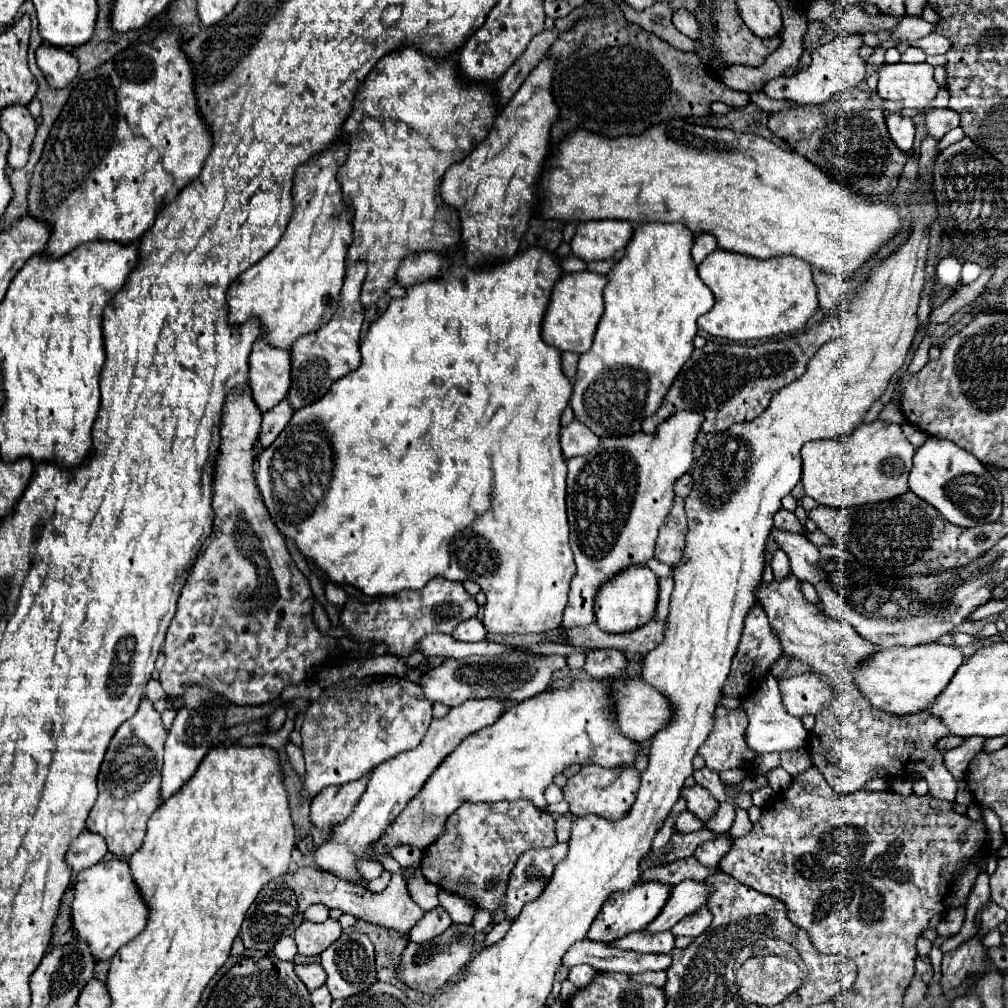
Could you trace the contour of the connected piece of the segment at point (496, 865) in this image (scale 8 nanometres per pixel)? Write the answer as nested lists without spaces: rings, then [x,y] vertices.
[[[527,799],[519,801],[499,801],[495,805],[487,803],[463,803],[455,813],[449,815],[443,833],[435,839],[435,843],[429,847],[427,855],[421,859],[421,873],[427,883],[439,885],[441,889],[463,895],[469,899],[477,909],[485,909],[495,913],[505,899],[507,879],[511,869],[515,867],[521,853],[537,847],[551,847],[555,845],[555,819],[543,809],[537,809]]]

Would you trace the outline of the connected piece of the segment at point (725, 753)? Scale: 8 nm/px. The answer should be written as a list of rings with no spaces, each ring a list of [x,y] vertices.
[[[723,705],[715,711],[713,729],[707,741],[699,747],[699,755],[705,759],[707,767],[713,771],[725,769],[751,769],[753,767],[753,751],[745,747],[745,727],[747,715],[743,709],[731,711]]]

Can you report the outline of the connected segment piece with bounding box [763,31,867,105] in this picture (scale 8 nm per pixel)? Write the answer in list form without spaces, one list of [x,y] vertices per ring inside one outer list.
[[[845,31],[841,35],[837,35],[833,41],[819,45],[813,51],[813,63],[801,71],[795,77],[777,77],[771,79],[763,91],[773,97],[773,99],[791,99],[791,101],[801,101],[801,103],[823,103],[829,101],[833,95],[849,89],[849,87],[857,87],[867,73],[867,63],[865,59],[861,59],[859,49],[863,45],[863,37],[857,31]]]

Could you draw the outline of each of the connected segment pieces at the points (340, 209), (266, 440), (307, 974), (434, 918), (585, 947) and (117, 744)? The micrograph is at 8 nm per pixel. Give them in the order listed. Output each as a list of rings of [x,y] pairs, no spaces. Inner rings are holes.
[[[335,143],[325,153],[317,155],[313,161],[297,169],[293,185],[293,205],[295,211],[287,223],[281,241],[255,265],[241,273],[227,291],[229,303],[229,325],[239,327],[251,319],[259,319],[265,339],[269,345],[279,349],[289,349],[297,337],[319,331],[337,311],[339,293],[345,277],[345,255],[351,245],[351,215],[341,203],[341,187],[337,183],[337,169],[347,159],[347,143]]]
[[[283,399],[279,405],[269,409],[267,413],[263,413],[263,423],[261,423],[261,431],[259,431],[259,447],[261,449],[269,447],[277,439],[277,435],[289,423],[291,415],[293,415],[293,409],[289,407],[287,399]]]
[[[307,963],[307,965],[295,965],[295,973],[297,977],[307,985],[309,991],[315,991],[319,989],[325,979],[327,979],[327,973],[321,965],[315,965],[315,963]]]
[[[437,907],[437,909],[425,913],[425,917],[421,919],[421,923],[417,923],[417,927],[413,927],[413,931],[409,933],[409,939],[415,941],[415,943],[431,941],[437,935],[441,935],[449,925],[451,925],[451,919],[449,919],[447,911],[443,911],[441,907]]]
[[[591,939],[577,941],[563,959],[563,965],[573,967],[579,963],[587,963],[597,971],[621,971],[621,973],[645,973],[645,971],[665,971],[669,969],[671,955],[645,955],[633,951],[621,951]]]
[[[143,699],[139,711],[127,719],[113,735],[101,771],[97,777],[99,797],[89,813],[87,831],[101,835],[107,841],[109,853],[119,859],[129,859],[145,839],[147,819],[157,809],[157,783],[161,783],[163,745],[167,731],[161,715],[153,709],[149,699]]]

